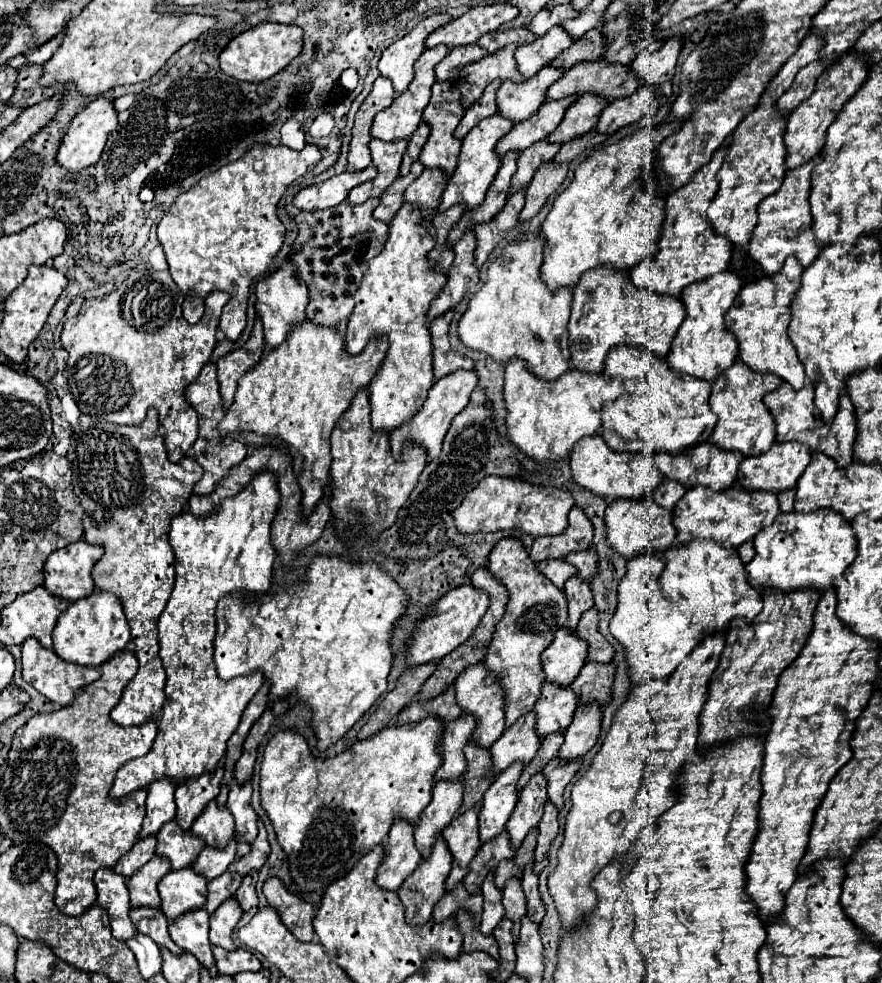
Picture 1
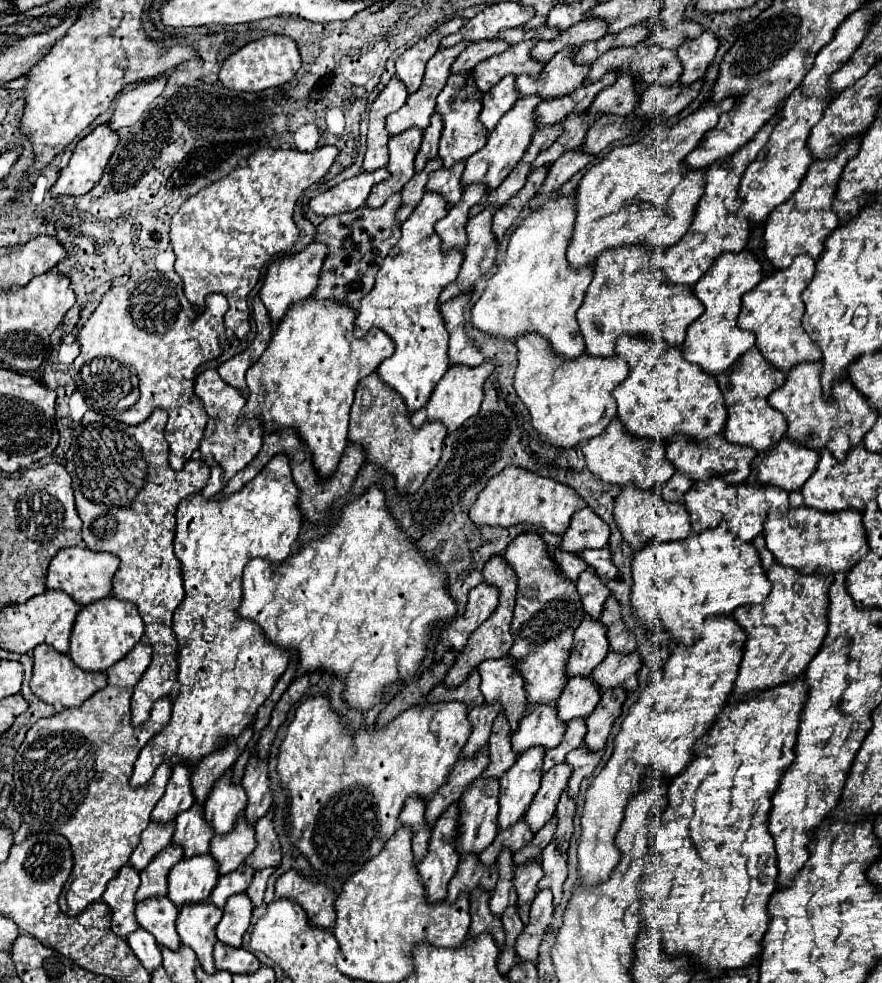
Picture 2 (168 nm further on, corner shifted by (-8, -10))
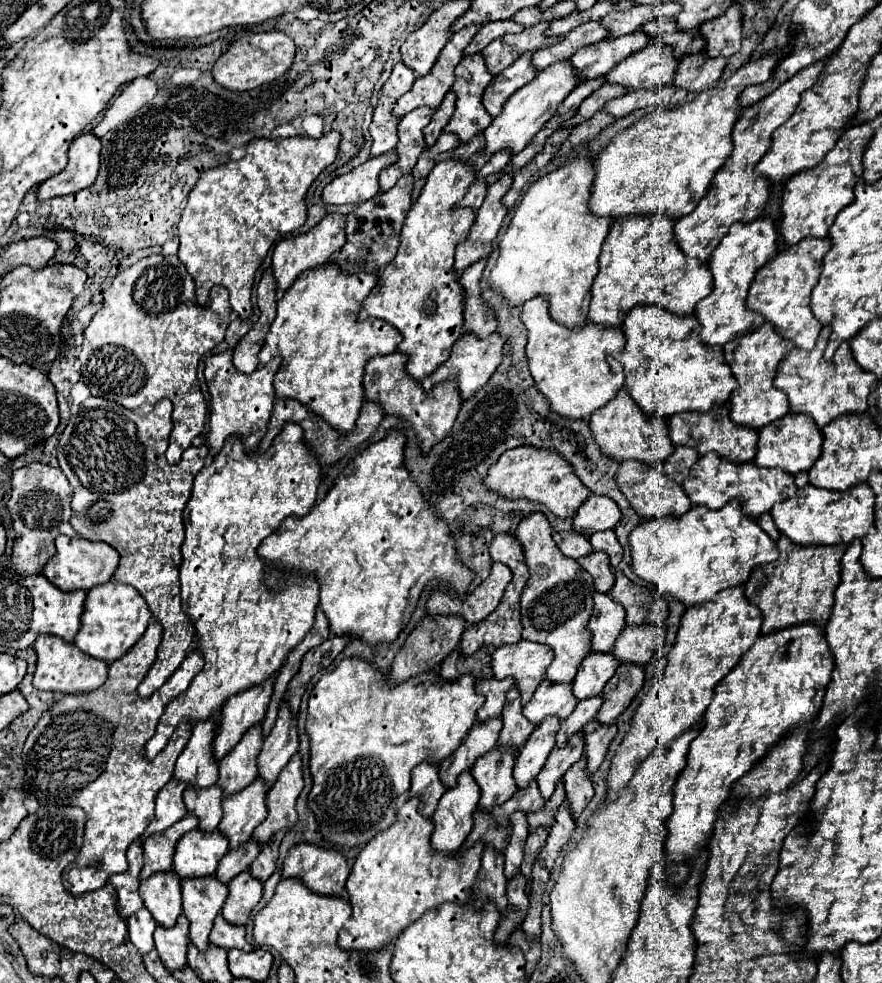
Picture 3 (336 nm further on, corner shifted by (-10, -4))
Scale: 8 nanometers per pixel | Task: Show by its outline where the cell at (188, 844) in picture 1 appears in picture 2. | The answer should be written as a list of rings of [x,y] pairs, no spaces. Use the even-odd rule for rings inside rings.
[[[192,807],[176,817],[172,845],[182,847],[184,857],[206,855],[212,837],[214,835],[210,833],[210,829],[206,829],[206,821],[202,821],[202,813],[198,813],[198,809]]]

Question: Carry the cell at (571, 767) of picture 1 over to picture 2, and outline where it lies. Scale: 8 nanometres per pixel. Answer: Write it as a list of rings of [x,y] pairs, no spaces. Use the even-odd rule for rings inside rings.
[[[578,747],[578,749],[574,749],[566,755],[566,763],[574,769],[572,777],[570,777],[570,783],[568,783],[568,795],[570,797],[576,797],[582,779],[592,775],[592,771],[600,763],[600,759],[602,759],[602,753],[590,753],[584,747]]]

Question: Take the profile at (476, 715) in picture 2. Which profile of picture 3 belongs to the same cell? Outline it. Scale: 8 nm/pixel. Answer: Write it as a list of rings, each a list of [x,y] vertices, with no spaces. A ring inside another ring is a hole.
[[[508,677],[508,679],[478,679],[476,681],[476,689],[480,695],[486,697],[484,705],[478,709],[478,719],[486,721],[490,717],[498,717],[502,707],[504,707],[504,701],[506,701],[506,691],[514,685],[514,679]]]

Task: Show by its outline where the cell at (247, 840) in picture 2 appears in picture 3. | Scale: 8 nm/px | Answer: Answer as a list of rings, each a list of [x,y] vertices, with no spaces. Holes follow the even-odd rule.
[[[258,775],[248,787],[244,787],[244,791],[222,799],[224,817],[218,829],[230,839],[230,847],[238,847],[240,843],[244,843],[252,835],[254,827],[266,819],[266,793],[268,787]]]

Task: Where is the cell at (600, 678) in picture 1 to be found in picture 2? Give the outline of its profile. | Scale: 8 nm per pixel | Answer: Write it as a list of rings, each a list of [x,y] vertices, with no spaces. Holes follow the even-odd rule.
[[[608,653],[608,657],[592,671],[592,681],[600,691],[622,687],[626,693],[630,693],[638,687],[638,669],[638,653],[630,653],[628,657],[620,657],[620,653]]]

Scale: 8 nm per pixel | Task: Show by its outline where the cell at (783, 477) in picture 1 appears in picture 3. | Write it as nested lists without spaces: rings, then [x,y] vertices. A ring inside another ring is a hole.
[[[788,413],[780,423],[772,423],[772,427],[764,427],[764,431],[758,431],[758,451],[754,457],[754,463],[760,467],[780,467],[788,473],[800,473],[808,471],[814,461],[820,457],[822,451],[822,431],[818,431],[812,417],[804,413]]]

